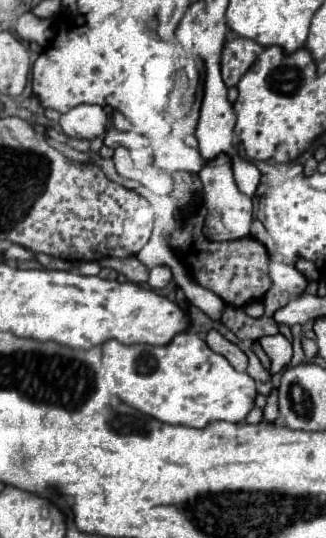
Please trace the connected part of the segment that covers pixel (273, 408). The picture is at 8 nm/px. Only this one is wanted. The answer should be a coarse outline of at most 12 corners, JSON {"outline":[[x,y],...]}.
{"outline":[[278,391],[267,398],[264,421],[274,421],[278,413]]}

